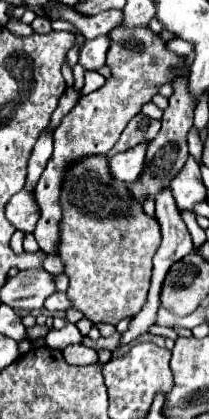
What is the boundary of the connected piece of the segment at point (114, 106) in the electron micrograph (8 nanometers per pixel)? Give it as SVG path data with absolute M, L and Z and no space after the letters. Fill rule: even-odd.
M115 26L109 32L109 40L111 44L107 50L105 64L111 68L111 78L99 90L83 96L75 104L75 108L63 118L59 128L53 132L55 150L35 186L35 198L41 208L41 218L37 222L33 236L39 242L41 250L47 254L57 254L57 248L61 244L59 224L63 218L63 210L59 204L59 196L61 196L65 172L75 162L87 156L107 154L119 140L119 134L123 132L127 122L141 112L143 104L151 102L151 98L159 94L161 84L171 84L181 74L189 74L187 58L171 52L167 44L159 38L159 34L151 32L147 26L139 26L139 28ZM181 64L187 64L187 68L181 70Z

